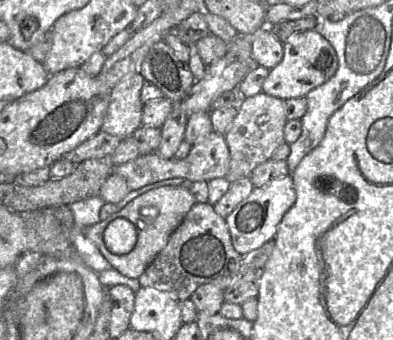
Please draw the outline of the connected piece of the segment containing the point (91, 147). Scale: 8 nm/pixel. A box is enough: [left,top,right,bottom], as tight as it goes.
[62,130,121,164]

